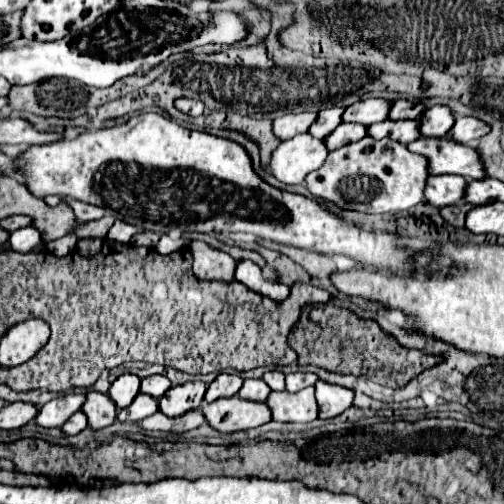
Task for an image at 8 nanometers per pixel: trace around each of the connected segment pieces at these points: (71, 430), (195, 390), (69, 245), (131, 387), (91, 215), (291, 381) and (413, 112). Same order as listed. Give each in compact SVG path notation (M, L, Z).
M76 411L64 425L62 425L62 433L66 435L78 435L80 431L84 431L88 427L86 423L86 415L82 411Z
M188 381L178 387L170 387L164 397L160 397L158 407L166 417L180 417L192 409L200 409L206 393L206 383Z
M68 233L68 235L46 244L46 249L50 253L56 253L58 257L64 257L64 255L68 255L68 253L72 253L75 250L77 242L76 235Z
M124 373L120 375L108 391L108 397L116 403L118 409L124 409L130 405L130 401L140 393L140 377L132 375L132 373Z
M68 201L68 205L74 209L78 223L86 223L86 221L92 221L92 219L100 219L104 215L104 209L100 209L96 205L82 203L82 201Z
M302 371L290 373L290 375L286 375L286 391L296 393L308 385L314 385L316 381L318 381L318 377L314 373L302 373Z
M396 101L388 113L388 119L392 121L400 121L400 119L418 119L424 111L422 103L414 103L414 101Z

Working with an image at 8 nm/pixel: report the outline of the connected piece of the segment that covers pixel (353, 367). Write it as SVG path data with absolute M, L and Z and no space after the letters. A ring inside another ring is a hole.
M306 305L300 313L296 329L292 329L292 333L288 335L288 345L298 353L298 365L316 365L332 373L360 375L382 387L388 387L388 381L404 381L406 385L418 373L442 361L442 357L432 357L424 351L400 347L378 327L376 321L360 319L352 311L336 305ZM314 309L324 311L322 321L310 319Z

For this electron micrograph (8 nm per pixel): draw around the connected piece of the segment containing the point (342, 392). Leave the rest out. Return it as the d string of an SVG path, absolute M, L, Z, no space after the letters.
M324 381L316 383L316 401L318 401L318 417L320 419L332 419L340 413L344 413L354 399L354 391L340 387L340 385L330 385Z

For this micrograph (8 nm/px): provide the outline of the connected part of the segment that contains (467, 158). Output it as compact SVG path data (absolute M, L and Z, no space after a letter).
M420 137L408 143L408 149L428 159L430 175L462 175L470 179L484 177L484 165L480 161L478 151L472 147L464 147L460 143L454 143L446 137L442 139Z

